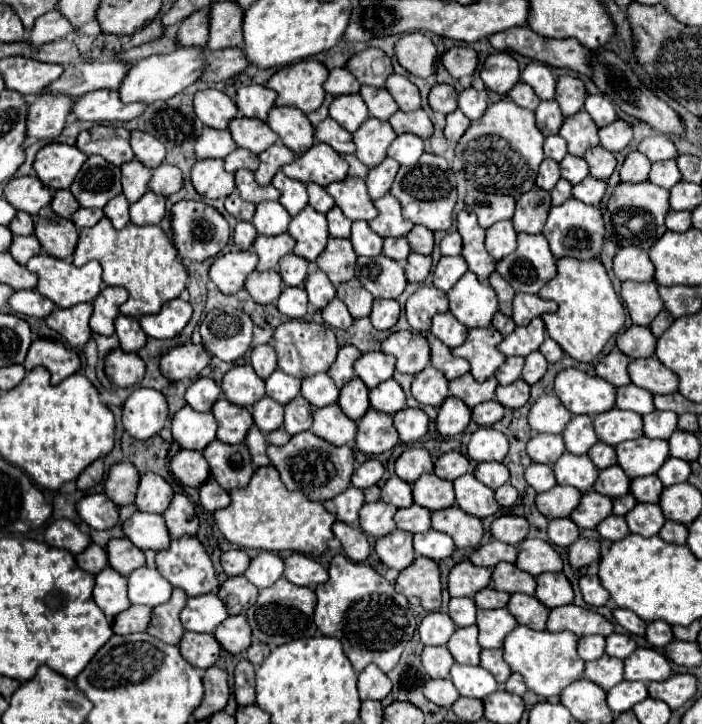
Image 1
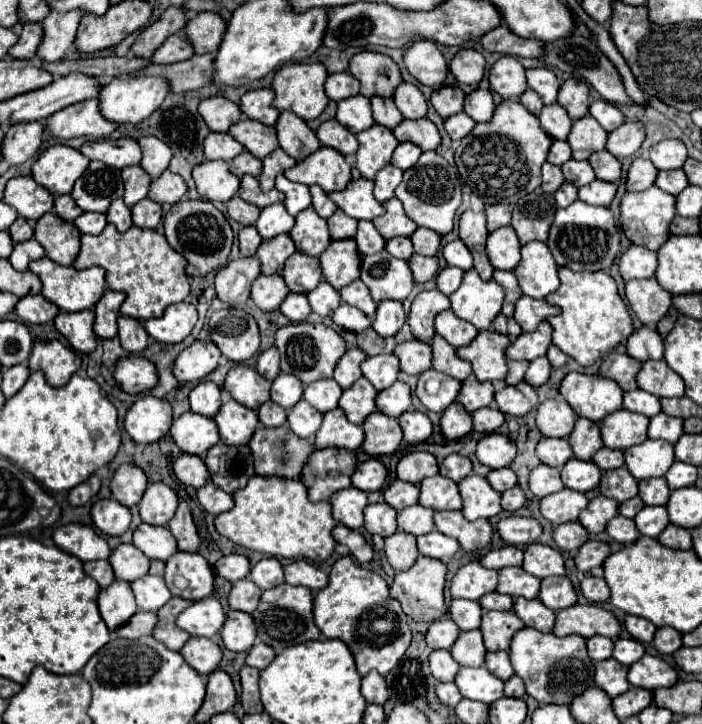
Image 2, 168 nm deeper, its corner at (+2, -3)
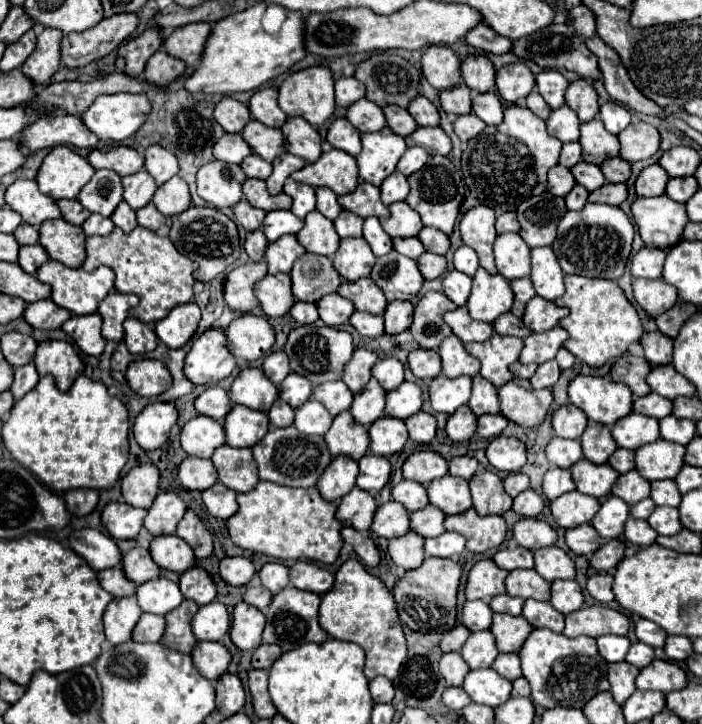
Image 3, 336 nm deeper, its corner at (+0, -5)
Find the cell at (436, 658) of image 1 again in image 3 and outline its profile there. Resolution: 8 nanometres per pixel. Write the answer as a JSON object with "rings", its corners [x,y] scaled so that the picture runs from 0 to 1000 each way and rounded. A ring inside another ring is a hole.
{"rings":[[[632,903],[627,909],[627,931],[638,948],[658,948],[661,934],[670,928],[670,920],[655,903]]]}

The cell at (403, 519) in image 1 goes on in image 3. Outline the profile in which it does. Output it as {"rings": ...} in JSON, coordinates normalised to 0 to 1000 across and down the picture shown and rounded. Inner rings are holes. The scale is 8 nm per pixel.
{"rings":[[[610,696],[601,704],[593,704],[584,710],[584,732],[604,740],[604,743],[627,740],[635,735],[632,715],[635,715],[635,710],[627,702]]]}

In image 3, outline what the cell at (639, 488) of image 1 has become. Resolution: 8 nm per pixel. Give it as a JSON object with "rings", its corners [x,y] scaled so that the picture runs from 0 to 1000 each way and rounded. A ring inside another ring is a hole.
{"rings":[[[934,663],[929,666],[926,688],[934,693],[934,699],[966,699],[972,682],[960,663]]]}

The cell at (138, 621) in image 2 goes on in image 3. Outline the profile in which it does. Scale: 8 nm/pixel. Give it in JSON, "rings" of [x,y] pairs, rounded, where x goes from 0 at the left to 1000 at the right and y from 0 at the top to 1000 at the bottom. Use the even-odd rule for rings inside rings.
{"rings":[[[202,848],[194,867],[191,867],[191,876],[188,876],[188,884],[194,887],[225,887],[234,876],[234,851],[222,851],[222,848]]]}

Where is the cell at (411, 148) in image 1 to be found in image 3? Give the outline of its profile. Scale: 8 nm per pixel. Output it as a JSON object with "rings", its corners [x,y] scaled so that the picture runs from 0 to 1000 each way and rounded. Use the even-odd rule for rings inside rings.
{"rings":[[[581,204],[567,224],[567,235],[578,243],[595,238],[610,224],[610,210],[604,204]]]}

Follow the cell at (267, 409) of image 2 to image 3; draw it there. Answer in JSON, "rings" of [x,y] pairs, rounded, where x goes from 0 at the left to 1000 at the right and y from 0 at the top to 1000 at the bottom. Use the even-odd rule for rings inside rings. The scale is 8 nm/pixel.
{"rings":[[[393,552],[390,561],[382,569],[382,577],[385,577],[385,586],[387,588],[396,588],[396,591],[416,588],[416,583],[419,583],[419,564],[410,561],[402,552]]]}

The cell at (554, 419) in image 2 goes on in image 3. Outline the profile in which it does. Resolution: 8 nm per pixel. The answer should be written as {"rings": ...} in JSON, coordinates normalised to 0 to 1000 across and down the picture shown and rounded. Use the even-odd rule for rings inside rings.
{"rings":[[[806,558],[786,572],[786,591],[798,605],[829,602],[835,588],[838,588],[838,575],[818,558]]]}

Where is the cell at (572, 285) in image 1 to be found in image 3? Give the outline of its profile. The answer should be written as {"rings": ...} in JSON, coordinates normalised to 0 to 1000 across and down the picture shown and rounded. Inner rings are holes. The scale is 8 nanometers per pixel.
{"rings":[[[806,381],[803,390],[806,406],[795,412],[792,420],[812,425],[812,434],[798,442],[798,450],[812,461],[803,478],[821,494],[835,500],[838,506],[858,506],[872,494],[883,494],[900,472],[912,470],[912,464],[917,461],[912,436],[877,390],[855,390],[826,381]]]}

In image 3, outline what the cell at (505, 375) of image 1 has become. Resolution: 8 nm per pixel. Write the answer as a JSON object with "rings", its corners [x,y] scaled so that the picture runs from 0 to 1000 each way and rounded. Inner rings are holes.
{"rings":[[[732,500],[729,506],[726,506],[726,511],[729,511],[729,517],[735,519],[735,522],[758,522],[758,517],[764,514],[764,508],[766,508],[766,503],[741,503],[741,500]]]}

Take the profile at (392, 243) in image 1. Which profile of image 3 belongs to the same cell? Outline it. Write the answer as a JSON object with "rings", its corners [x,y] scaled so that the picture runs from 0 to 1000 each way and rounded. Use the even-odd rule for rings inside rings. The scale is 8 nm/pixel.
{"rings":[[[561,329],[561,345],[590,359],[604,351],[604,340],[595,329]]]}

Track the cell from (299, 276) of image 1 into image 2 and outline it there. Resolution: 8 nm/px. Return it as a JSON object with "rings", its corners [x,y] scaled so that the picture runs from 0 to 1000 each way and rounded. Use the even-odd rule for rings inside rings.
{"rings":[[[419,348],[410,359],[407,367],[402,373],[405,390],[416,403],[442,403],[456,387],[459,387],[459,376],[456,376],[456,365],[453,356],[436,354],[430,348]]]}

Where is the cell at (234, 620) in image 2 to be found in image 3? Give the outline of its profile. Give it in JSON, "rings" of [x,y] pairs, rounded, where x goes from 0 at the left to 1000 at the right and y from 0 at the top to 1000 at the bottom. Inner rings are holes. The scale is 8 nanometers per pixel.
{"rings":[[[342,831],[333,840],[333,854],[330,854],[330,887],[342,895],[342,898],[362,898],[373,890],[373,873],[376,873],[376,862],[379,862],[379,851],[350,834]]]}

